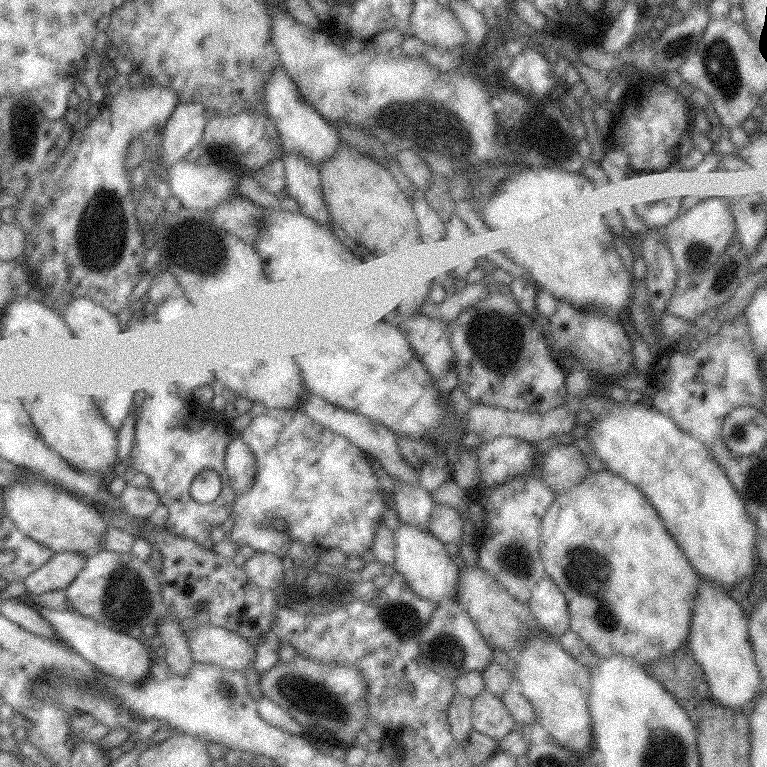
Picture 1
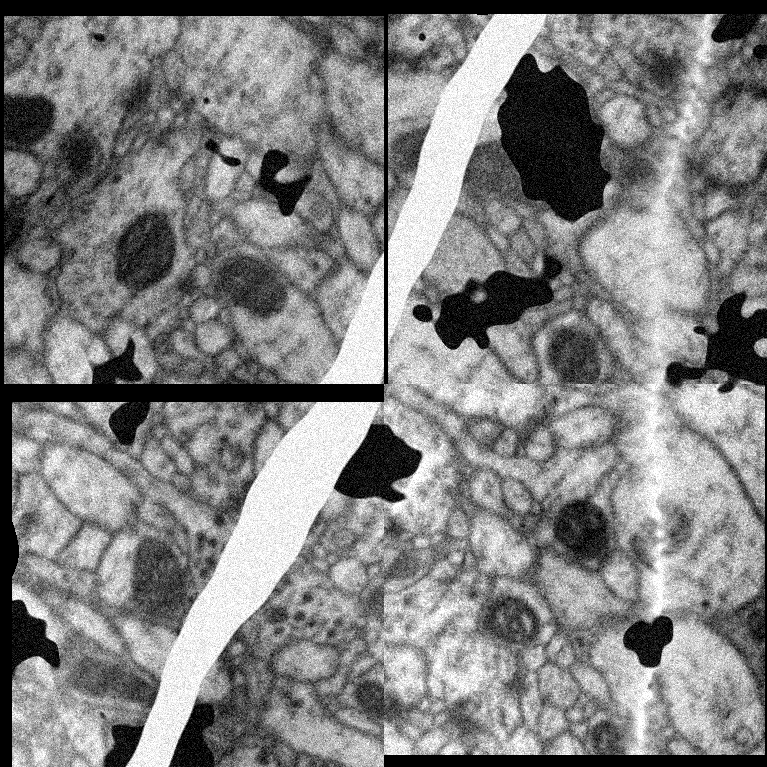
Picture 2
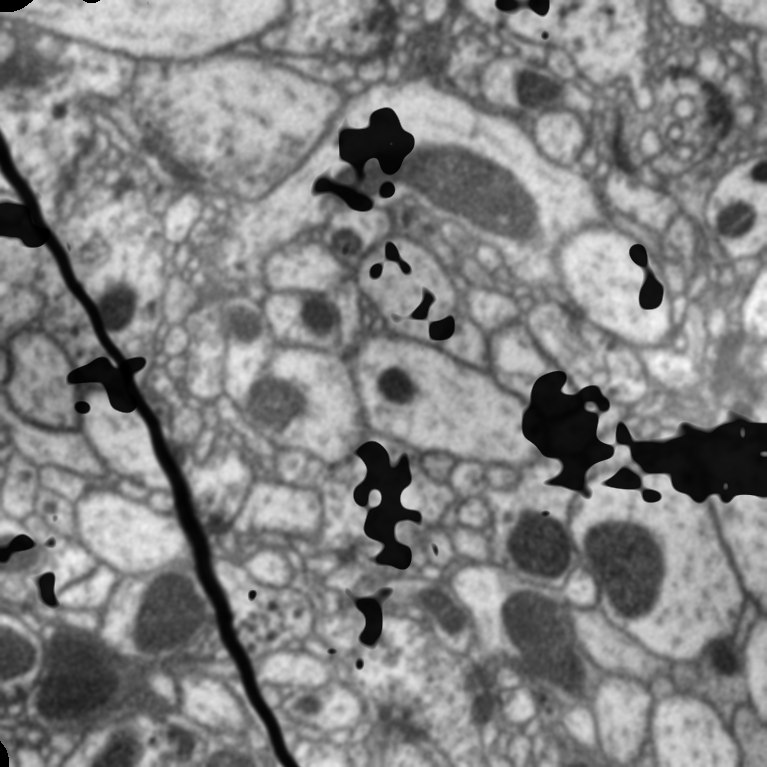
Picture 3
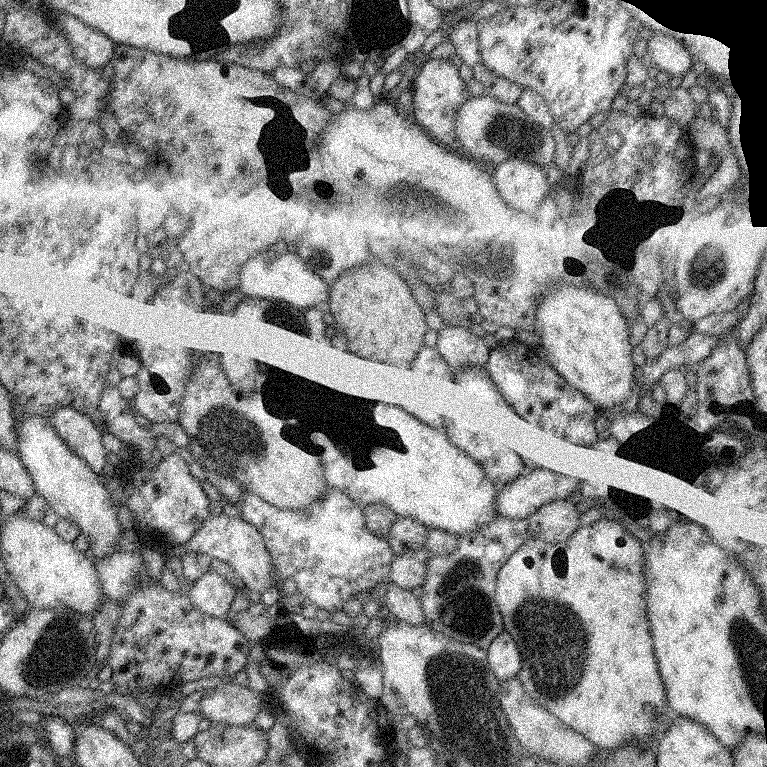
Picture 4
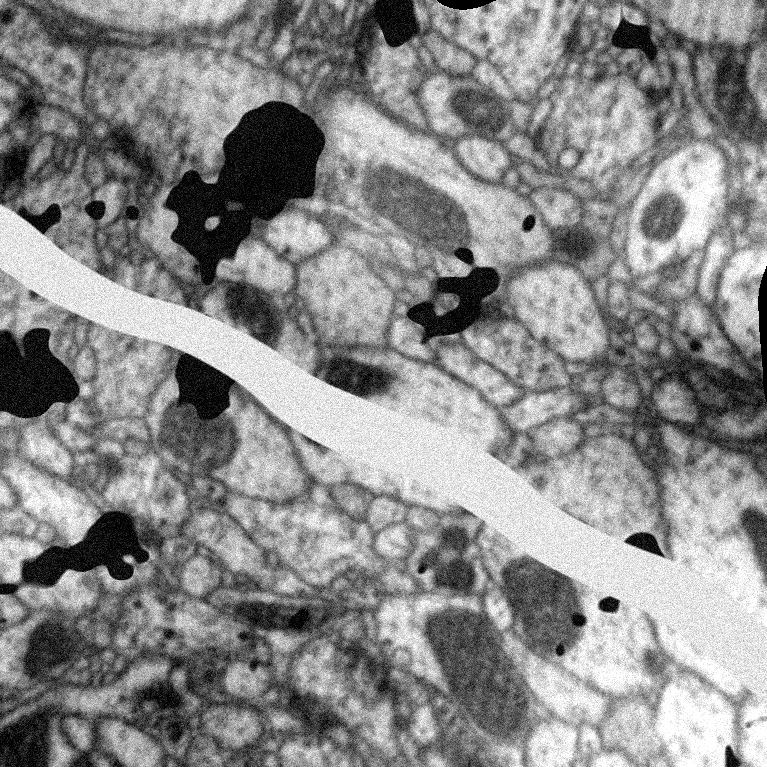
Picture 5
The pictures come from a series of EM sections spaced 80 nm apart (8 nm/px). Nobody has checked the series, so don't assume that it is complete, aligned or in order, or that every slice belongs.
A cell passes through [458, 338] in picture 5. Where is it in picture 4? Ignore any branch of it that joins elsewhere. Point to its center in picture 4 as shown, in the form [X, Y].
[458, 347]

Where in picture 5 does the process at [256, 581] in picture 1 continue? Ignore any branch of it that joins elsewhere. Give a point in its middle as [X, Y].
[201, 574]

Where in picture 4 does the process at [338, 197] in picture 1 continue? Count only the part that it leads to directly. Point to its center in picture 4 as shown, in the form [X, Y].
[384, 326]

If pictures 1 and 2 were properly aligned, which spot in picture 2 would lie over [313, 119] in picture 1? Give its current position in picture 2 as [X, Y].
[354, 149]

